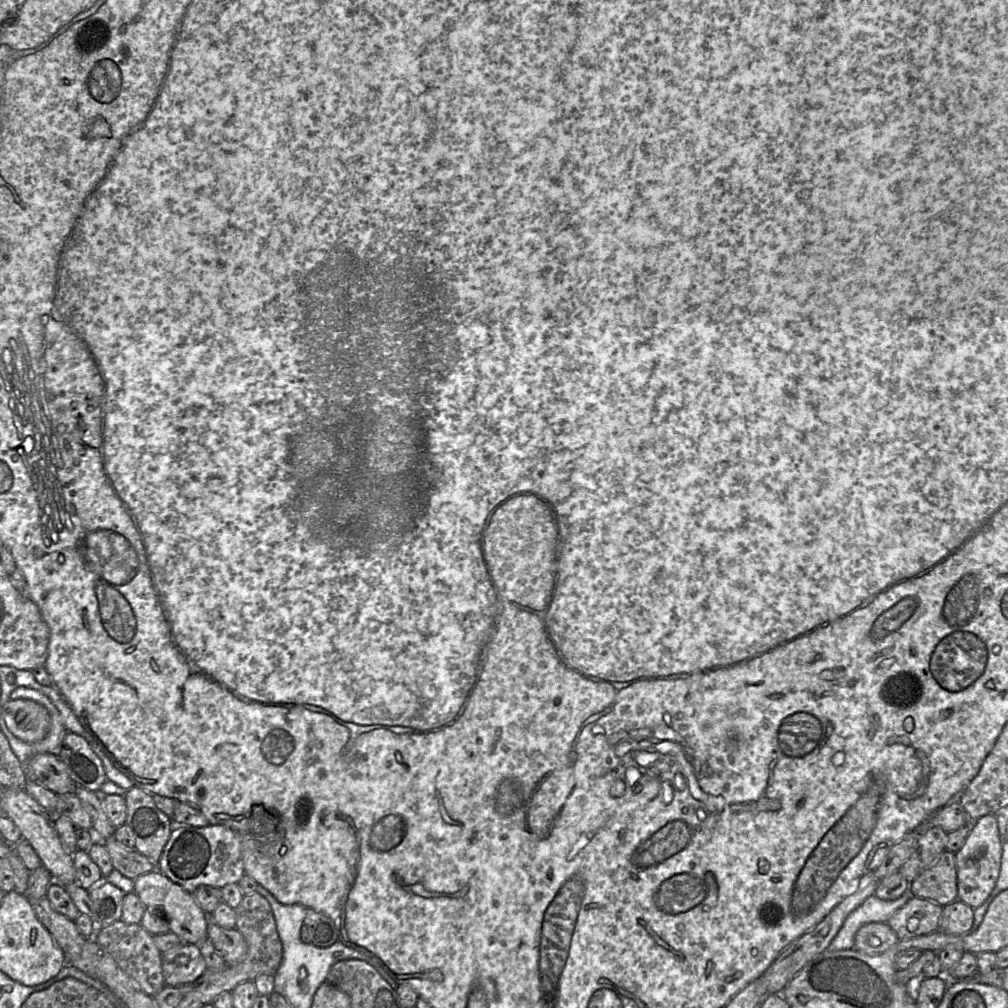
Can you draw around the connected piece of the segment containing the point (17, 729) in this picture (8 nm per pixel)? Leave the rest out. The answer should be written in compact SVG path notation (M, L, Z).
M9 700L1 707L1 712L10 732L24 742L40 741L49 731L47 710L32 700Z

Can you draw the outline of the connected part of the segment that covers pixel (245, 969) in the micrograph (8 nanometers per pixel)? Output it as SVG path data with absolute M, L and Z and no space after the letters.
M256 892L251 895L245 895L235 911L236 929L242 934L248 946L244 959L234 965L225 965L222 969L208 968L193 983L179 986L183 995L193 994L204 1004L210 1004L213 1003L219 994L225 991L231 992L243 982L254 981L261 974L276 974L283 958L283 945L269 902Z

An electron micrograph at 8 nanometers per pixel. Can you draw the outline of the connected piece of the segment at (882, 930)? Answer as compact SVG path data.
M871 922L857 931L854 949L875 956L887 951L898 941L896 933L887 923Z

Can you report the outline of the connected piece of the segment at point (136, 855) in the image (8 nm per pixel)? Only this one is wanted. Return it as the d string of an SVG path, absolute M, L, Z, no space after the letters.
M114 837L102 841L108 851L113 867L129 879L150 873L158 868L158 864L140 854L136 848L128 849Z

